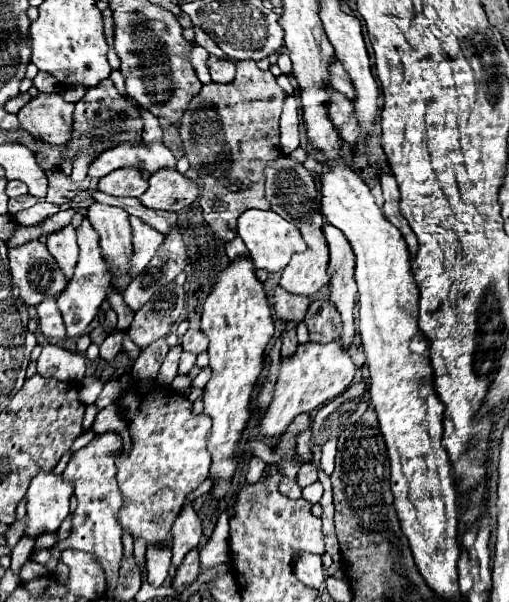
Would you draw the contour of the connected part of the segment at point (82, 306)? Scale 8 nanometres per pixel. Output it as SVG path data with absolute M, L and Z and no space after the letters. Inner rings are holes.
M83 219L83 223L77 227L77 245L79 245L81 253L79 253L79 263L75 267L75 275L69 281L69 285L65 287L65 291L57 297L57 305L63 313L67 337L79 337L89 327L89 323L97 315L101 303L105 301L105 295L107 295L107 289L109 289L109 283L111 283L111 277L105 275L107 263L105 263L101 247L99 247L99 235L91 227L89 219Z

